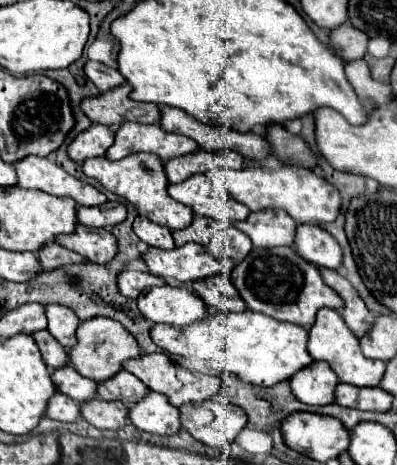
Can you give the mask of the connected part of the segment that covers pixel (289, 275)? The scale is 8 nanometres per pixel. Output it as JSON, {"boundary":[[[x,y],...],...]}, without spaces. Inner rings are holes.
{"boundary":[[[254,248],[252,254],[248,254],[248,258],[244,258],[232,270],[230,280],[240,290],[240,296],[244,298],[248,310],[304,328],[316,322],[316,312],[320,308],[344,308],[342,298],[322,280],[320,270],[306,262],[292,248]]]}

